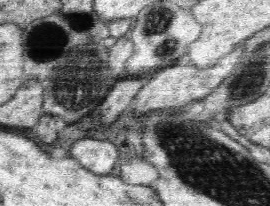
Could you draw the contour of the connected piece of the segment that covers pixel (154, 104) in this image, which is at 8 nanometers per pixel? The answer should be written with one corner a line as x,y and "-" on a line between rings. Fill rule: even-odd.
237,45
237,49
233,49
229,55
221,57
215,66
209,69
197,69
193,65
181,65
181,61
175,62
175,65
165,69
159,69
150,75
147,84
137,93
135,97
135,115
147,113
147,111
155,111
155,109
176,108
186,105
189,102
203,100
209,96
219,83
222,83
233,72
233,67
239,63
241,53
243,53
243,45

